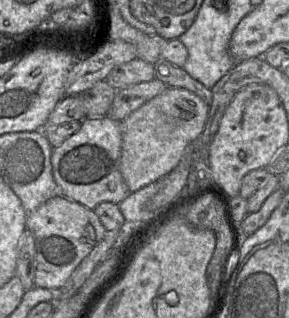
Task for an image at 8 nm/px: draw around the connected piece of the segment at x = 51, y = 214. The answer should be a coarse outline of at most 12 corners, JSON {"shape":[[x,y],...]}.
{"shape":[[59,194],[27,213],[34,286],[58,289],[106,233]]}

